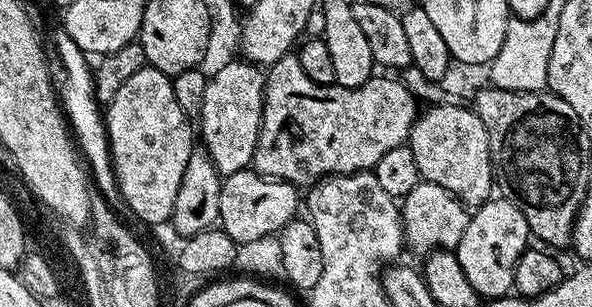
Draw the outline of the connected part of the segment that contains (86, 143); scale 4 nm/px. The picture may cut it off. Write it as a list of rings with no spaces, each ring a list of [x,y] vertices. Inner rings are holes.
[[[61,27],[53,37],[55,49],[65,71],[65,115],[70,128],[76,137],[75,141],[88,165],[92,180],[97,183],[101,191],[100,196],[107,201],[114,212],[121,213],[126,210],[126,202],[121,198],[118,182],[115,179],[114,166],[111,163],[110,141],[107,138],[106,122],[101,114],[101,107],[95,98],[95,83],[93,69],[86,63],[85,52],[81,50],[75,41]]]

